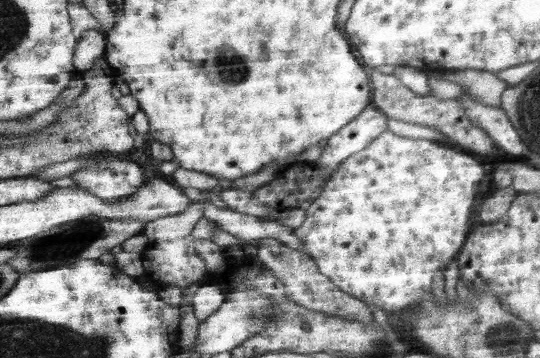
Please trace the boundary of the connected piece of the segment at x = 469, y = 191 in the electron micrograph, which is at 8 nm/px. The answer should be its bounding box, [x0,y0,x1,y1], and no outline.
[295,129,489,313]

